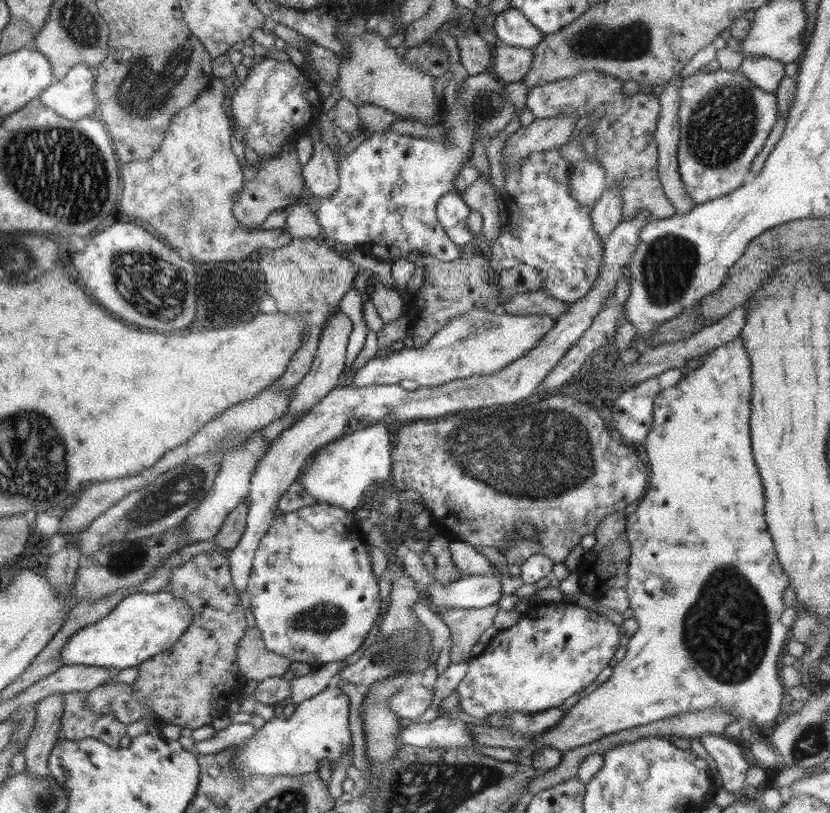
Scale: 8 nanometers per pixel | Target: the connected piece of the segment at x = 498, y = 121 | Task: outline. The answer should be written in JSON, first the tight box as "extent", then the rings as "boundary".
{"extent":[313,70,516,264],"boundary":[[[486,70],[483,73],[477,75],[468,75],[467,78],[463,80],[461,87],[459,88],[459,93],[457,98],[457,104],[459,107],[454,107],[453,109],[446,110],[446,119],[442,122],[445,126],[445,132],[447,135],[442,137],[442,140],[429,140],[419,137],[413,137],[411,135],[400,135],[394,131],[388,130],[385,132],[375,132],[371,133],[365,141],[363,141],[358,147],[348,154],[343,154],[340,157],[337,157],[337,169],[339,174],[339,187],[337,188],[336,194],[333,194],[331,198],[322,198],[318,199],[318,202],[313,205],[315,215],[318,219],[318,224],[321,226],[322,230],[322,239],[332,239],[340,244],[345,244],[349,250],[356,249],[360,250],[363,253],[366,253],[368,256],[375,258],[381,264],[391,264],[391,262],[396,262],[399,258],[413,258],[419,253],[426,253],[435,258],[439,258],[443,261],[452,261],[456,260],[458,257],[462,256],[458,245],[455,245],[452,240],[448,238],[446,232],[442,228],[442,225],[437,219],[436,209],[437,202],[441,196],[444,196],[447,192],[451,190],[456,190],[454,183],[456,182],[456,176],[460,172],[461,168],[465,164],[470,164],[472,153],[473,153],[473,140],[475,140],[475,130],[479,130],[481,138],[484,138],[484,141],[488,138],[496,136],[499,132],[502,132],[508,123],[515,117],[516,107],[514,103],[508,98],[505,97],[506,84],[503,80],[497,79],[490,70]]]}

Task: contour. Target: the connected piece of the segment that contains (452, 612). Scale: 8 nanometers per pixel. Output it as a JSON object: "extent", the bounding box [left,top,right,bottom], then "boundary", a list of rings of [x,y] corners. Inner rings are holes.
{"extent":[437,603,499,664],"boundary":[[[498,603],[484,608],[438,610],[437,615],[445,621],[451,632],[451,662],[464,664],[470,660],[472,647],[478,643],[482,633],[493,625],[492,620],[499,611]]]}

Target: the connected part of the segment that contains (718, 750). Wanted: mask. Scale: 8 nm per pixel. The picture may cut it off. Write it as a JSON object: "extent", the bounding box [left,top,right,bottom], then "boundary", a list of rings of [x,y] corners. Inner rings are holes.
{"extent":[699,733,751,793],"boundary":[[[716,733],[703,734],[699,741],[716,761],[723,787],[730,793],[747,789],[746,772],[751,764],[748,764],[742,755],[742,745]]]}

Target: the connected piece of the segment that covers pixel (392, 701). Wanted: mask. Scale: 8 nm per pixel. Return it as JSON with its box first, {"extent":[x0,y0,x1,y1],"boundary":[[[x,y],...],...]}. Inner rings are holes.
{"extent":[387,684,434,721],"boundary":[[[421,684],[402,688],[389,698],[387,705],[400,719],[409,718],[416,721],[418,716],[422,716],[430,708],[432,698],[434,698],[433,690]]]}

